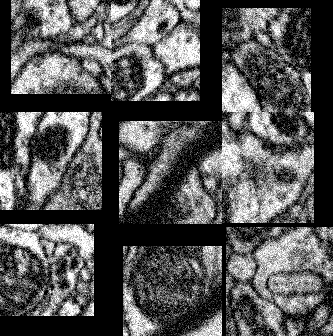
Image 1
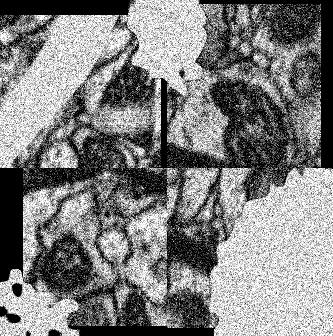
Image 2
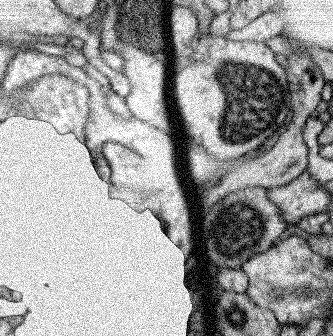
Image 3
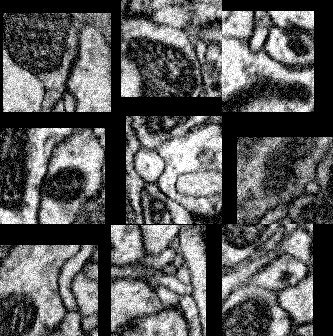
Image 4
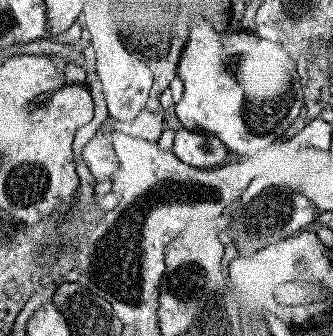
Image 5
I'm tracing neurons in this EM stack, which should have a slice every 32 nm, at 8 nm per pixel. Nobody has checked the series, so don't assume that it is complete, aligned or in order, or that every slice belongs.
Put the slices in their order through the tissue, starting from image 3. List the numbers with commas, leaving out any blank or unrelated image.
3, 1, 4, 5, 2

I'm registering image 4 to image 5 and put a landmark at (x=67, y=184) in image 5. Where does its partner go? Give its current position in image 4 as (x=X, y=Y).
(x=54, y=317)

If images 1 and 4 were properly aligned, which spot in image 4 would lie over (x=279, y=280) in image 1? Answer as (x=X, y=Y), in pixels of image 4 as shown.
(x=187, y=180)

